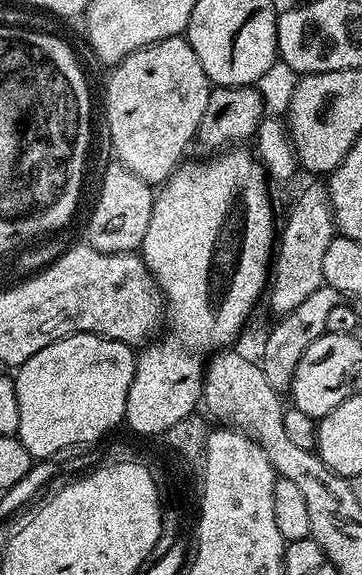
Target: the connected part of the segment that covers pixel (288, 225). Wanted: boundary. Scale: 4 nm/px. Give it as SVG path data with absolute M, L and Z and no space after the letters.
M311 181L294 201L287 219L282 224L274 262L271 267L269 303L276 316L295 309L309 294L324 286L323 258L335 234L333 211L330 208L328 186L321 181Z

